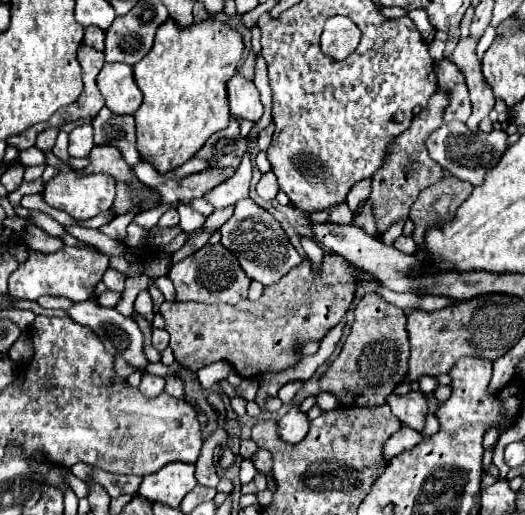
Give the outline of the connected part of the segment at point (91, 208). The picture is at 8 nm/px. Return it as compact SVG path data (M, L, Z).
M69 170L69 172L59 172L55 178L49 180L43 196L49 206L65 210L77 220L87 220L111 208L116 197L116 182L107 174L77 176L73 170Z

